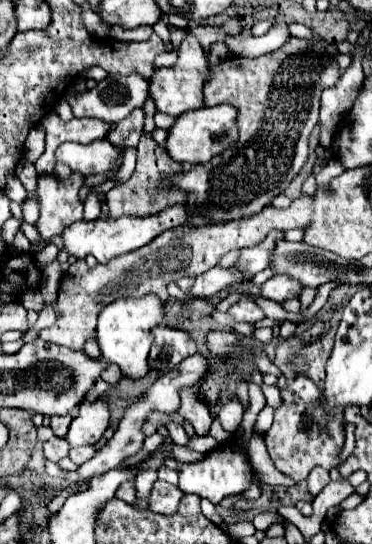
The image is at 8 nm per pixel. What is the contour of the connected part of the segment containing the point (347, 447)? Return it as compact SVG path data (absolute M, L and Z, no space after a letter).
M347 425L347 435L345 435L345 444L344 447L339 455L340 460L343 462L347 460L349 456L354 451L355 448L355 436L354 436L355 427L354 425Z

